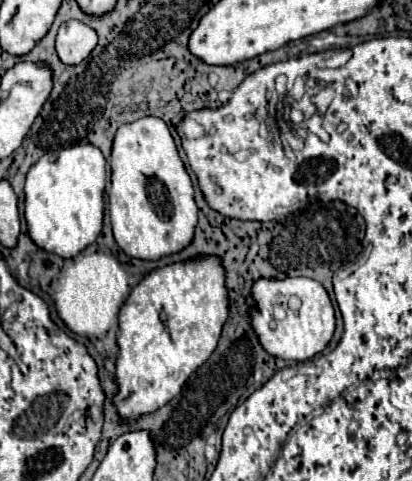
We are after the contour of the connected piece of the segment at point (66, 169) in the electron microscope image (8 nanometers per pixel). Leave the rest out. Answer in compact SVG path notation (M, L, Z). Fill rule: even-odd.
M79 144L57 154L45 154L27 172L25 220L31 240L45 252L75 258L93 244L103 224L105 156L93 144Z

